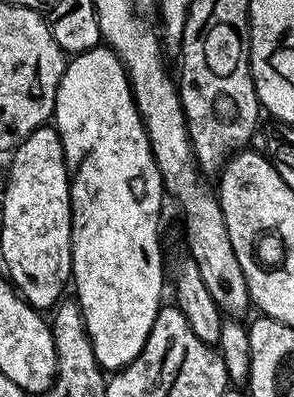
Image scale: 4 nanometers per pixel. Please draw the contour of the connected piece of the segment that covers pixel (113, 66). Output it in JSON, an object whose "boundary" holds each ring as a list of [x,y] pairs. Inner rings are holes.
{"boundary":[[[100,44],[94,50],[86,50],[84,54],[74,55],[66,63],[63,79],[55,93],[55,113],[53,125],[59,132],[59,139],[63,145],[63,154],[67,157],[67,173],[71,183],[71,276],[73,279],[74,297],[77,299],[88,336],[91,337],[93,352],[97,356],[104,371],[114,372],[124,370],[129,363],[137,360],[141,348],[145,348],[145,340],[153,328],[155,318],[161,309],[159,297],[163,294],[163,250],[159,247],[159,209],[163,206],[165,191],[161,172],[157,168],[157,160],[151,151],[147,129],[139,115],[135,98],[131,94],[131,82],[123,68],[123,62],[115,55],[114,50]]]}

